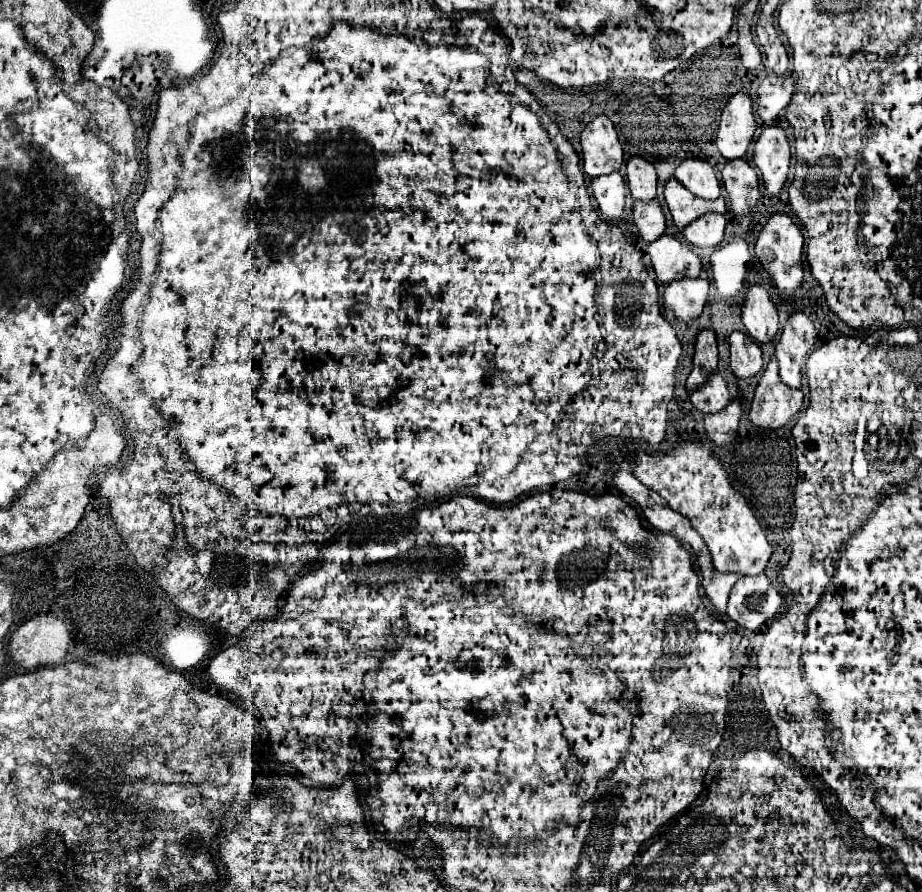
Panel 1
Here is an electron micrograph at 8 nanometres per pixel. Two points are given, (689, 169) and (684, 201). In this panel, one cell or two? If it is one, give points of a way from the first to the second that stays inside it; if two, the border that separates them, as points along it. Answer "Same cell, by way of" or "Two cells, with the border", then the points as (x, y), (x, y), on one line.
Two cells, with the border (675, 177), (682, 186), (685, 186), (698, 198), (717, 200), (725, 196)

